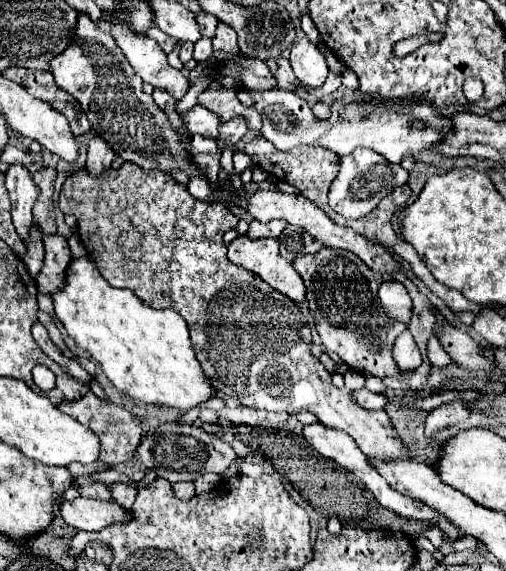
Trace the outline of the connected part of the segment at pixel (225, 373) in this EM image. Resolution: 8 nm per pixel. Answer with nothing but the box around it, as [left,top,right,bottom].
[60,163,408,459]

